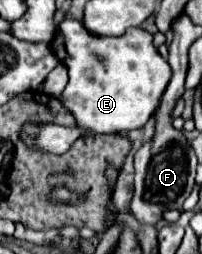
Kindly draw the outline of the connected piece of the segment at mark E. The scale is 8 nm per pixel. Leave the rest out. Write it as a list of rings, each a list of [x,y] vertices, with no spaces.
[[[65,18],[59,24],[55,38],[51,40],[51,50],[55,50],[59,62],[65,64],[69,72],[69,82],[59,100],[75,118],[77,138],[143,128],[145,122],[157,110],[163,90],[167,88],[167,82],[171,78],[171,68],[155,50],[153,36],[143,28],[131,28],[123,36],[107,38],[107,36],[95,36],[89,33],[81,24],[81,20]]]

